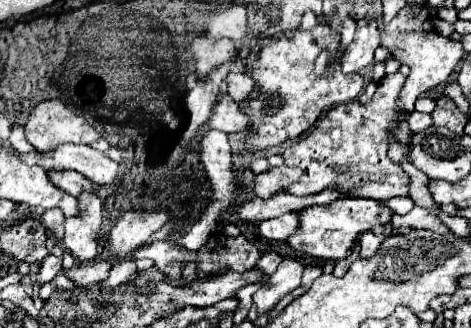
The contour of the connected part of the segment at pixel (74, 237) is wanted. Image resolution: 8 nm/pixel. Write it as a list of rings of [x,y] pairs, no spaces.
[[[83,191],[79,195],[81,213],[77,217],[69,217],[65,221],[65,249],[75,257],[79,263],[89,263],[97,257],[97,237],[101,227],[101,211],[103,203],[95,193]]]

